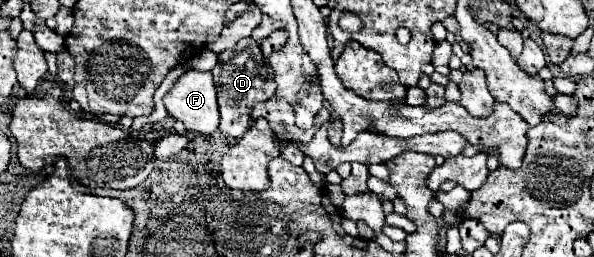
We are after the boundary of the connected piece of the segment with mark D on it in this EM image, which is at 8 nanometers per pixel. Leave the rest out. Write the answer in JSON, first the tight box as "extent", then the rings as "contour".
{"extent":[212,38,276,138],"contour":[[[242,38],[234,48],[218,54],[218,62],[212,70],[216,90],[218,90],[218,106],[220,106],[220,132],[226,132],[232,138],[242,138],[250,126],[250,110],[254,104],[264,102],[274,96],[276,82],[274,72],[268,66],[264,54],[260,52],[260,44],[254,38]]]}

